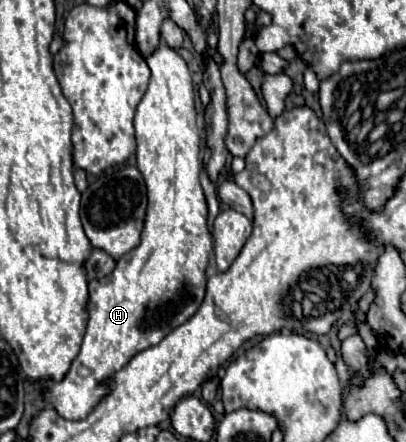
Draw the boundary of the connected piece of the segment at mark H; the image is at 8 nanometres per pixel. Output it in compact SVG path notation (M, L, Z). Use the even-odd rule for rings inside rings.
M160 42L158 48L146 56L146 64L152 72L150 84L146 94L142 96L134 128L136 128L136 142L138 142L138 170L142 172L148 188L148 212L142 230L142 242L124 254L114 272L102 280L90 280L90 320L86 326L86 334L80 346L78 356L74 358L70 372L62 382L46 382L44 398L68 420L86 418L96 402L108 392L106 380L110 374L120 370L132 356L146 350L148 346L158 344L166 338L172 330L182 326L196 310L200 308L204 294L206 294L206 270L210 264L212 254L212 232L208 228L208 204L200 186L200 134L196 126L196 92L192 84L190 70L186 62L178 56L174 48Z

